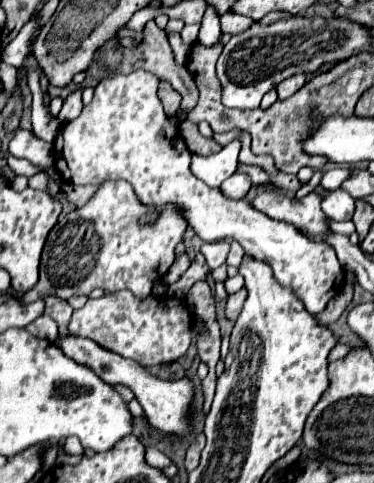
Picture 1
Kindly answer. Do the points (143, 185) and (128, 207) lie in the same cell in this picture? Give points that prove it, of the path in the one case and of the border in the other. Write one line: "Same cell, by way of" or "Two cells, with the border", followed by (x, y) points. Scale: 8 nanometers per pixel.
Two cells, with the border (123, 181), (129, 182), (129, 185), (132, 185), (137, 201), (140, 201), (141, 205), (145, 206), (146, 211), (139, 219), (139, 223), (141, 223)

